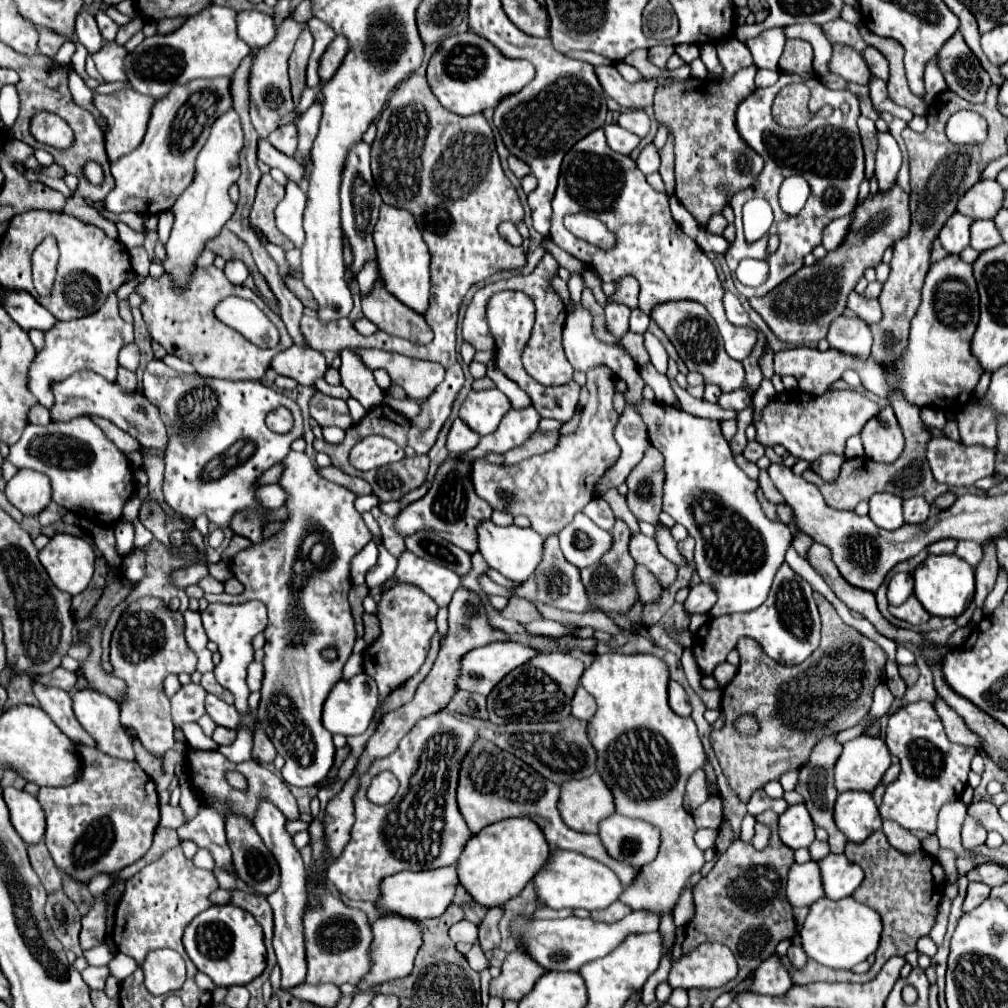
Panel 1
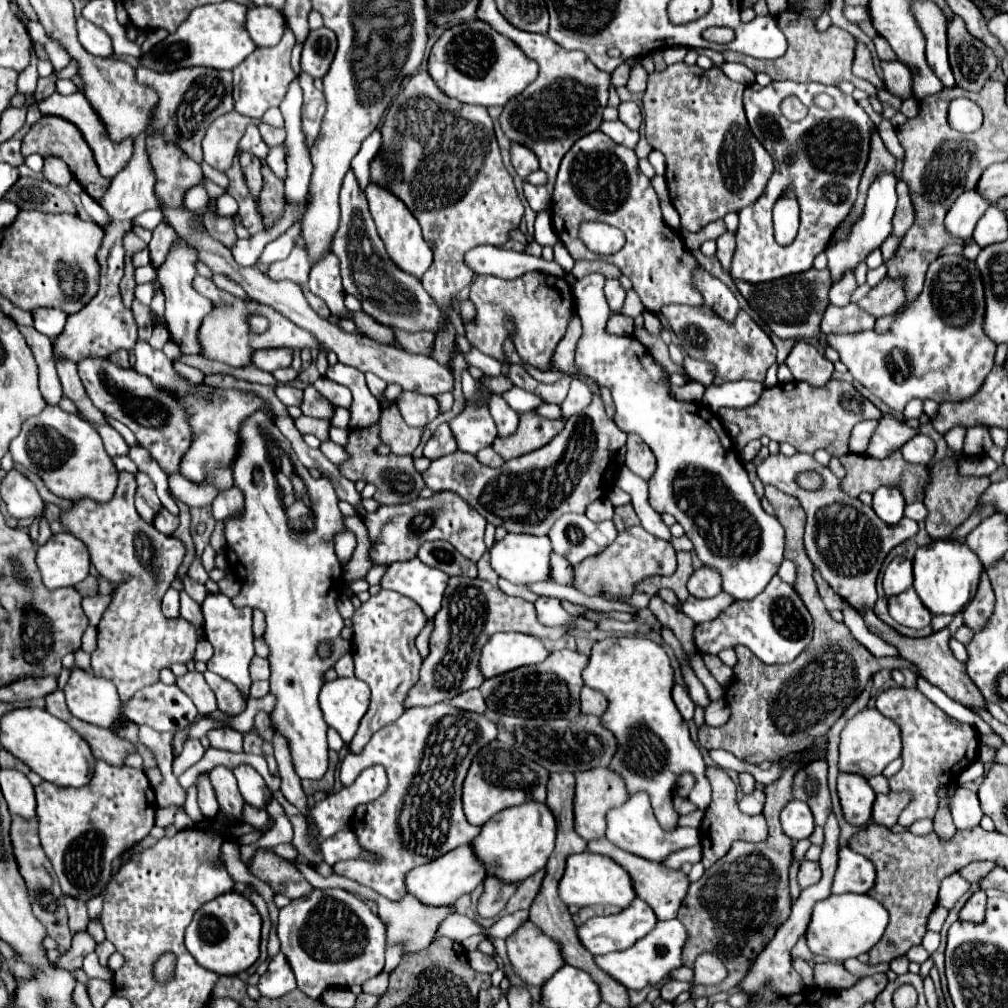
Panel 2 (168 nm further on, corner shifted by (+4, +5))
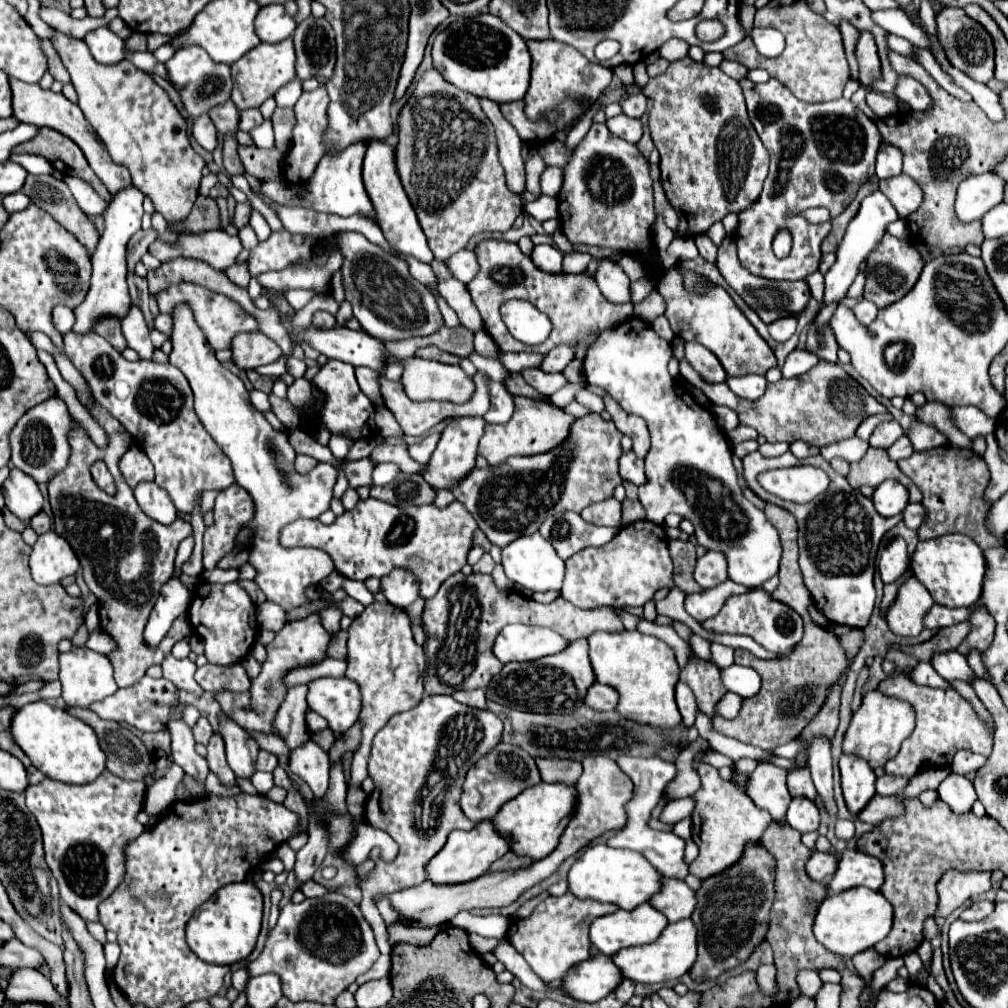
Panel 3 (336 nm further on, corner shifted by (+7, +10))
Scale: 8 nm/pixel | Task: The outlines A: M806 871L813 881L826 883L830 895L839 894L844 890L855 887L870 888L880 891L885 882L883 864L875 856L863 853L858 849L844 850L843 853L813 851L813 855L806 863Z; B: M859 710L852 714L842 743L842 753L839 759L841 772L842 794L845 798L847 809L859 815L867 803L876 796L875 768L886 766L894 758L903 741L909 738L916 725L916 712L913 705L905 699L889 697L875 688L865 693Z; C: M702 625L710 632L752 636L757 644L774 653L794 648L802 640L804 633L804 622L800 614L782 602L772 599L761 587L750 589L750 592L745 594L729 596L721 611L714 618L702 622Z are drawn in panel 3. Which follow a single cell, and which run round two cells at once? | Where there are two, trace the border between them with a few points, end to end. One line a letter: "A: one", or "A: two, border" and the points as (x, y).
A: two, border (839, 854), (836, 870), (825, 882)
B: two, border (842, 753), (855, 754), (862, 757), (873, 769)
C: one

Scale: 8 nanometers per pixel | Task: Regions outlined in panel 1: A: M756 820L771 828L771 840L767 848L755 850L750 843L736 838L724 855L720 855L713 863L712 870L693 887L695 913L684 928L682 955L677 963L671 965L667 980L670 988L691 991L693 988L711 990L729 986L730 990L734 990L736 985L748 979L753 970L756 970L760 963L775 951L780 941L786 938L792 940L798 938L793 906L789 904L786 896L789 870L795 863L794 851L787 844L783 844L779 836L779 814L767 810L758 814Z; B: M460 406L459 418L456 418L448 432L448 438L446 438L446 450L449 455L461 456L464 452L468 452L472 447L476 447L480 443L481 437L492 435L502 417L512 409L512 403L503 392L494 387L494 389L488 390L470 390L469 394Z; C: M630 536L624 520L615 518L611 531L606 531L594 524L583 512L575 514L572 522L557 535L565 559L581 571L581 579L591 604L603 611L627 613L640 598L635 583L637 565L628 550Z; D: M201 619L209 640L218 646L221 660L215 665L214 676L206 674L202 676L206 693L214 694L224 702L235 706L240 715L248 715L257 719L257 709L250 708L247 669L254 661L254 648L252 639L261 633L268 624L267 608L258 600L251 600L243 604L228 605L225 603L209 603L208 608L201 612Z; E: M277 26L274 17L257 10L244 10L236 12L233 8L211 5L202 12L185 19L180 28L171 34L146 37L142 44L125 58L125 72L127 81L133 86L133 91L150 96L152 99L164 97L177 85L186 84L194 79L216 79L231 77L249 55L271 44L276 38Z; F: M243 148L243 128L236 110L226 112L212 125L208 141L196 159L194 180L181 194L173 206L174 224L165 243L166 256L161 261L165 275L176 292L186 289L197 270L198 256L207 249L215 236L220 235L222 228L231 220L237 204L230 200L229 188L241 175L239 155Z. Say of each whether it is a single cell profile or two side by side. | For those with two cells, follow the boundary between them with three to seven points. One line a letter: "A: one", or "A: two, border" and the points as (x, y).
A: two, border (682, 955), (707, 941), (722, 943), (735, 957), (738, 968), (736, 977), (729, 986)
B: two, border (459, 416), (469, 427), (480, 437)
C: two, border (611, 531), (612, 542), (609, 548), (597, 561), (580, 570)
D: two, border (214, 675), (215, 679), (233, 696), (233, 704)
E: two, border (238, 13), (236, 15), (236, 33), (253, 51)
F: one

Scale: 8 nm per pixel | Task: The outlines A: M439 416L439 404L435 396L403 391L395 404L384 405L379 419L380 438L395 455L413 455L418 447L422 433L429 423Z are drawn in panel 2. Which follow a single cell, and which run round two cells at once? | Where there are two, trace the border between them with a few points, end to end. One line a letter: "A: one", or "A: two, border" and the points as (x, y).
A: two, border (395, 403), (400, 416), (409, 425), (423, 427)

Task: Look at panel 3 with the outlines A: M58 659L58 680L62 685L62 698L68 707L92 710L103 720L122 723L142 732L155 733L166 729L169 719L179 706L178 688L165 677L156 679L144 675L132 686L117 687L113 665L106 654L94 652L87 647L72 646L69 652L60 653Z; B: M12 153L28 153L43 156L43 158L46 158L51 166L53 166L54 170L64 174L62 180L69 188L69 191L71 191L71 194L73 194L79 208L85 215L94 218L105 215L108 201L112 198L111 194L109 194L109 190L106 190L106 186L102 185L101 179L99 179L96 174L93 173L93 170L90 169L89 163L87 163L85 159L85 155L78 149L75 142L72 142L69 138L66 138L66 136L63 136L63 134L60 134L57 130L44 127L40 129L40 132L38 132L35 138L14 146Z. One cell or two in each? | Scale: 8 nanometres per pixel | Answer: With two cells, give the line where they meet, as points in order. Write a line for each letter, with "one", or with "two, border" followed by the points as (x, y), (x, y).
A: two, border (118, 687), (110, 695), (94, 701), (88, 708)
B: two, border (64, 176), (73, 175), (81, 177), (107, 201)

